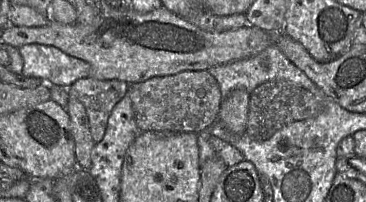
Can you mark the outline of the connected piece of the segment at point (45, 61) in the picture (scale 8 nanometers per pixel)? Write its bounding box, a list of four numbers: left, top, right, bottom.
[18,44,91,88]

